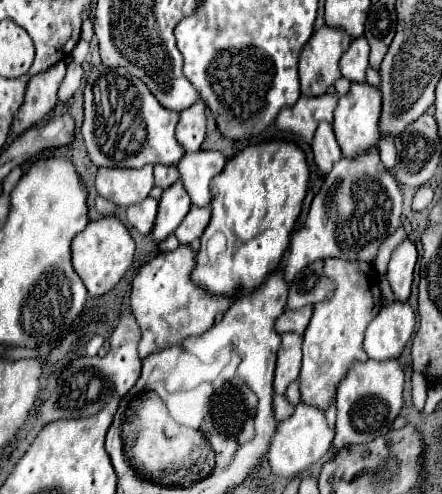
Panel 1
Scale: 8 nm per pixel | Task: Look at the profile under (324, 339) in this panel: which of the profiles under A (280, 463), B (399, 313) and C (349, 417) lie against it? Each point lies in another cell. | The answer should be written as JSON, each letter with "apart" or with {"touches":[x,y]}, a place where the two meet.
{"A":{"touches":[313,405]},"B":{"touches":[365,331]},"C":{"touches":[345,375]}}

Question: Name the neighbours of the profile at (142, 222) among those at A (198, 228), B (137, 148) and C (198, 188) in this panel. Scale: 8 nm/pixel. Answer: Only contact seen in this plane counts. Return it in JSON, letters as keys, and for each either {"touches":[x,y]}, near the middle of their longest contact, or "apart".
{"A":"apart","B":"apart","C":"apart"}

